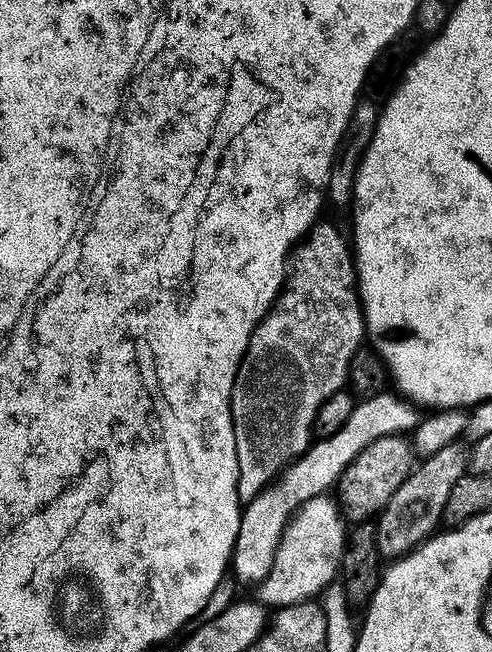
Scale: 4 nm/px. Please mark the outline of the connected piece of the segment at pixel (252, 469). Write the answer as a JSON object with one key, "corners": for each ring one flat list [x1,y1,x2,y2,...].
{"corners":[[317,222,312,225,311,232,300,241,294,252,294,263,286,276,286,283,272,305,272,311,261,320,259,326,252,332,248,340,248,349,244,352,244,359,240,362,240,369,236,372,236,381,232,387,232,433,234,446,238,454,238,494,241,501,247,502,259,496,279,477,294,460,304,455,313,443,313,424,319,408,334,393,341,391,348,380,348,368,352,365,352,355,361,351,366,340,366,325,364,323,364,310,360,306,360,293,356,286,356,270,354,256,350,251,349,241,332,224]]}

